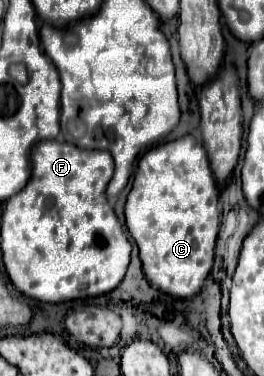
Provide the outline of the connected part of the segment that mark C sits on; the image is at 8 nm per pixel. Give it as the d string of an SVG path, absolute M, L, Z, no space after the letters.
M185 135L181 139L149 149L137 163L137 173L125 205L127 229L139 247L139 257L141 257L143 273L147 281L153 287L177 299L187 299L201 291L213 267L215 241L221 225L219 187L217 187L215 175L211 173L207 151L203 149L201 143L203 141L199 141L193 135Z

